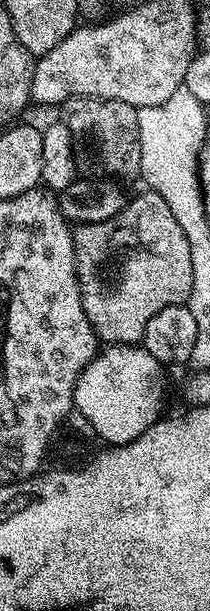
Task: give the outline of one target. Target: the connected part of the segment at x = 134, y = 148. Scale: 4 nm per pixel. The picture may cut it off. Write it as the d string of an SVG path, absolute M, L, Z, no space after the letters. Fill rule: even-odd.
M70 97L61 106L61 119L69 127L75 144L75 164L95 179L124 179L136 176L141 163L141 131L137 127L139 110L117 99Z

